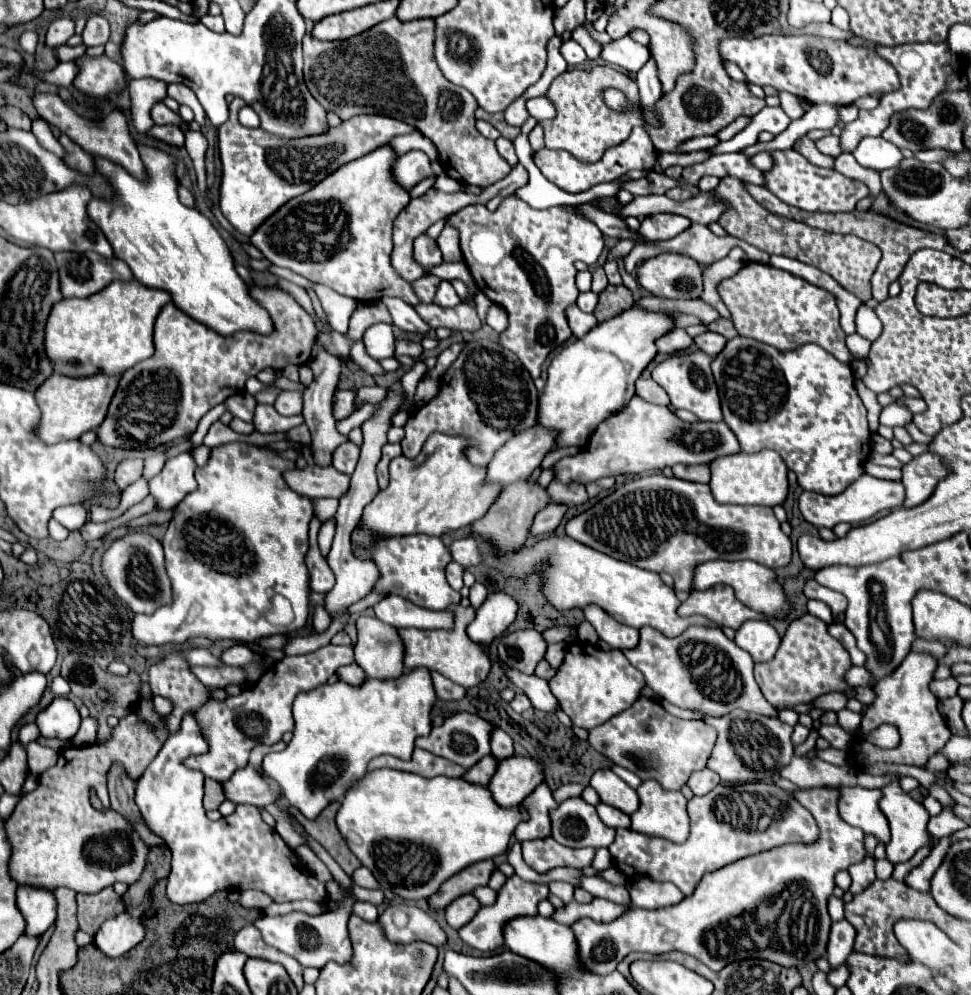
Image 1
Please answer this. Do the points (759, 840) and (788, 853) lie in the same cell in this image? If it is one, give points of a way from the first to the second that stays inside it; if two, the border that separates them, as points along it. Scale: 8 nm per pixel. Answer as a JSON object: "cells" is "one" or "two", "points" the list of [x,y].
{"cells":"two","points":[[728,865],[737,862],[737,860],[759,854],[759,852],[766,852],[771,848],[782,846],[783,844],[814,842],[819,835],[818,827]]}

